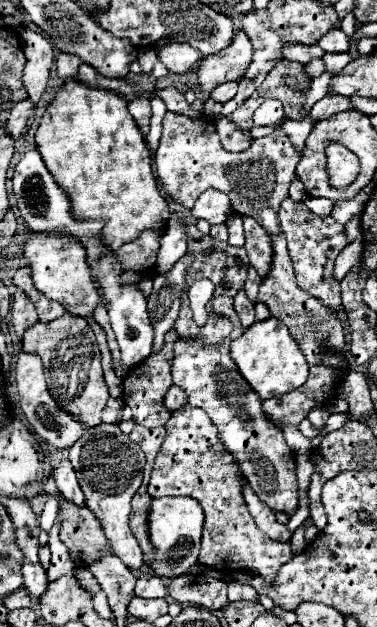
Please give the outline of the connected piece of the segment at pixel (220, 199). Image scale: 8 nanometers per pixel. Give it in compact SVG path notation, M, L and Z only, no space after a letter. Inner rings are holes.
M206 190L190 210L192 218L206 220L208 224L224 224L230 216L232 208L228 204L228 196L216 190Z

